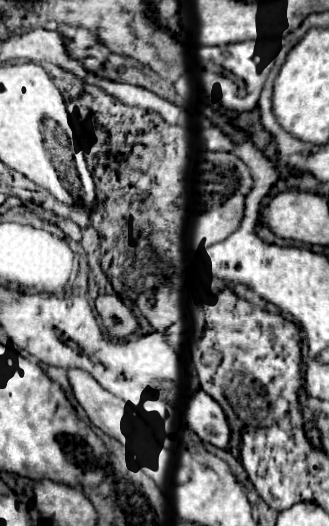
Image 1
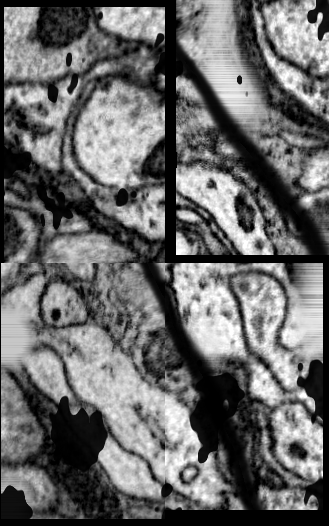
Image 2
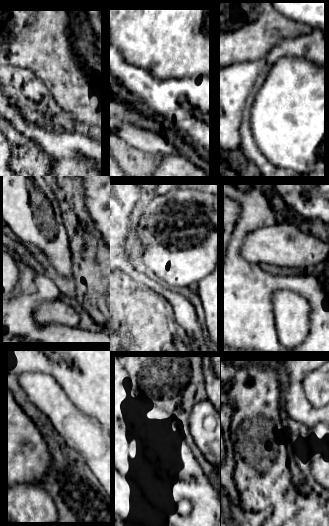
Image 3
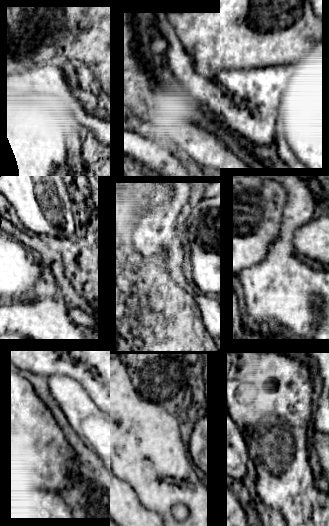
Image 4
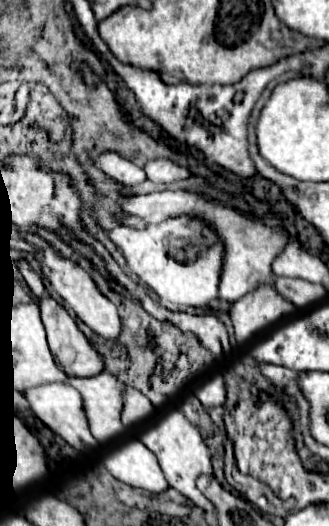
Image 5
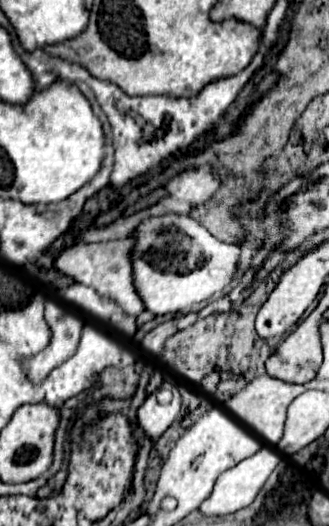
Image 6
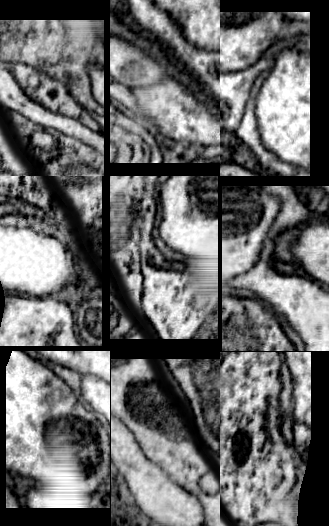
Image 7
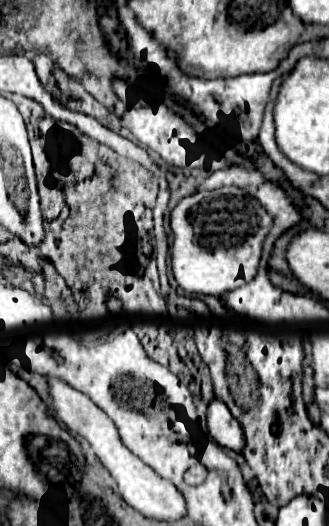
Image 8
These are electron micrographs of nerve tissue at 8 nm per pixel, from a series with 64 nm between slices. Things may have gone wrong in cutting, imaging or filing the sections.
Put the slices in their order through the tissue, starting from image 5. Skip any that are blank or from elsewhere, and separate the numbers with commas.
5, 6, 2, 3, 4, 1, 8, 7

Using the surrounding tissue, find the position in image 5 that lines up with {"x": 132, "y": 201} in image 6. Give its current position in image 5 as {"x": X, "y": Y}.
{"x": 235, "y": 184}

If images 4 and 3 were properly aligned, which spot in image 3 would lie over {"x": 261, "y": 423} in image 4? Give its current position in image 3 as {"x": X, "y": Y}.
{"x": 241, "y": 419}

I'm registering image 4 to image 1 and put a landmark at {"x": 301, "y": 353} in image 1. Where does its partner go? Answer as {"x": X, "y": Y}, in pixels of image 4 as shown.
{"x": 321, "y": 389}

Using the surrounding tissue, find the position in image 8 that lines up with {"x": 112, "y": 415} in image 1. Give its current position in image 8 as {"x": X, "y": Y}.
{"x": 78, "y": 415}

